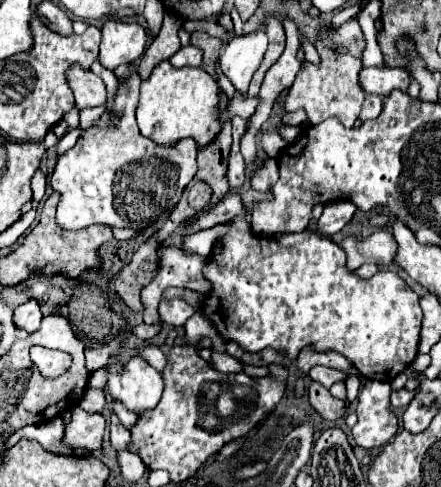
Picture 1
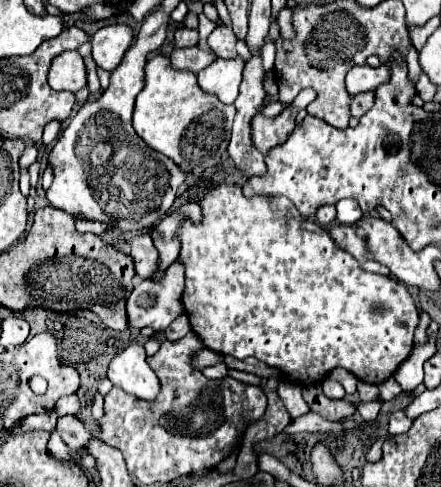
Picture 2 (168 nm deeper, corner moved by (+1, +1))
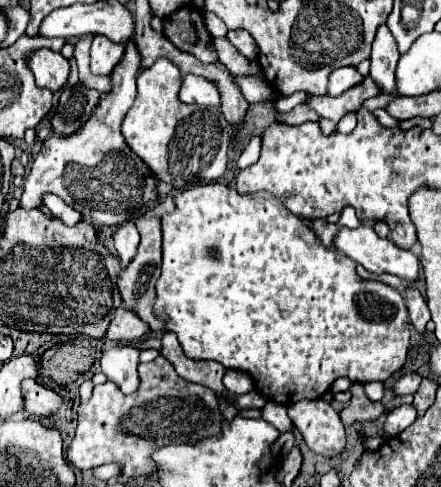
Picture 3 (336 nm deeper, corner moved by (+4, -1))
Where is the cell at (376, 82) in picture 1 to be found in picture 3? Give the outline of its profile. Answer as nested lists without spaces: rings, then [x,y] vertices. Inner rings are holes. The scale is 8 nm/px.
[[[338,67],[328,77],[328,91],[326,93],[332,97],[342,95],[344,91],[348,91],[350,87],[354,87],[360,81],[362,81],[362,75],[356,71],[356,67]]]

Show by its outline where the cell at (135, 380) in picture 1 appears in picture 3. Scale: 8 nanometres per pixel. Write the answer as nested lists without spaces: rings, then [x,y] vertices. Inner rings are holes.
[[[130,345],[114,347],[102,353],[102,371],[124,393],[134,393],[138,389],[138,355],[140,351]]]

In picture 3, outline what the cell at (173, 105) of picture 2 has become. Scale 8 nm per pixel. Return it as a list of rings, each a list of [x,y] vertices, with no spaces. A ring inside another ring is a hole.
[[[158,59],[152,67],[144,69],[138,79],[138,95],[134,105],[128,109],[124,121],[122,121],[122,135],[128,143],[128,147],[148,165],[152,173],[156,173],[156,179],[162,183],[168,183],[176,189],[188,189],[198,183],[210,183],[224,175],[226,171],[226,151],[230,143],[228,123],[220,111],[220,107],[200,107],[200,105],[186,105],[178,99],[180,89],[180,71],[176,65],[172,65],[168,59]]]

